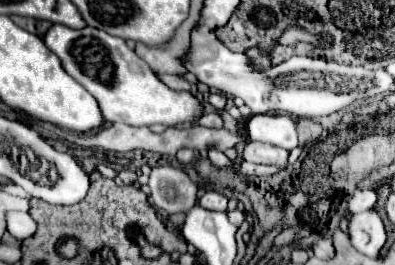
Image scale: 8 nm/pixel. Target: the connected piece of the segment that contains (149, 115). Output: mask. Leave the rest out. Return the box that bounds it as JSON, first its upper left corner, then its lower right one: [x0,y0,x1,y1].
[44,24,204,128]

